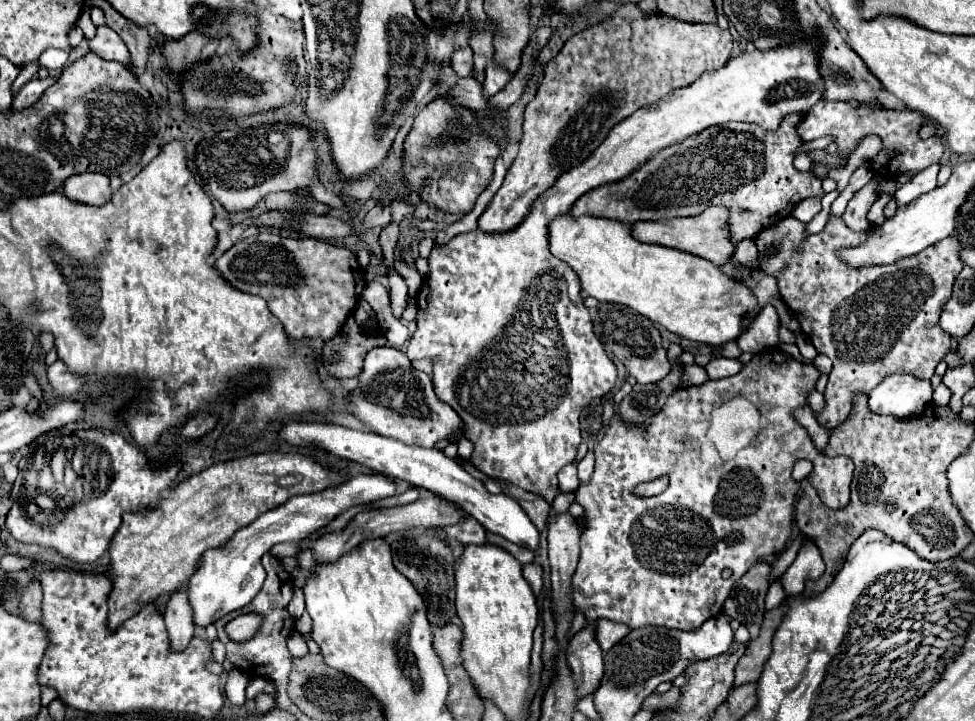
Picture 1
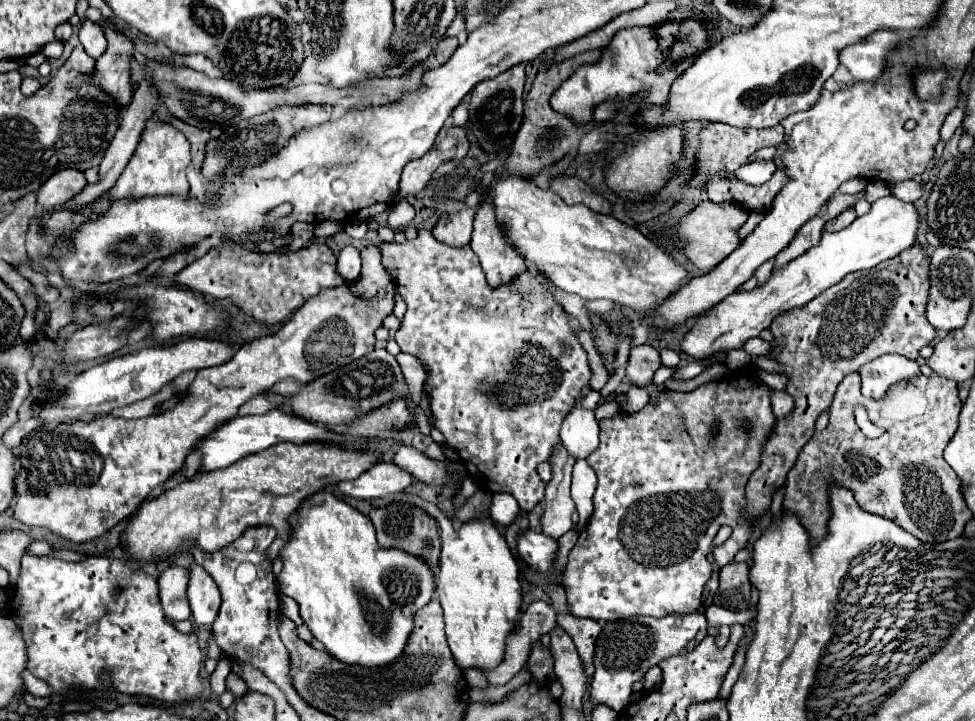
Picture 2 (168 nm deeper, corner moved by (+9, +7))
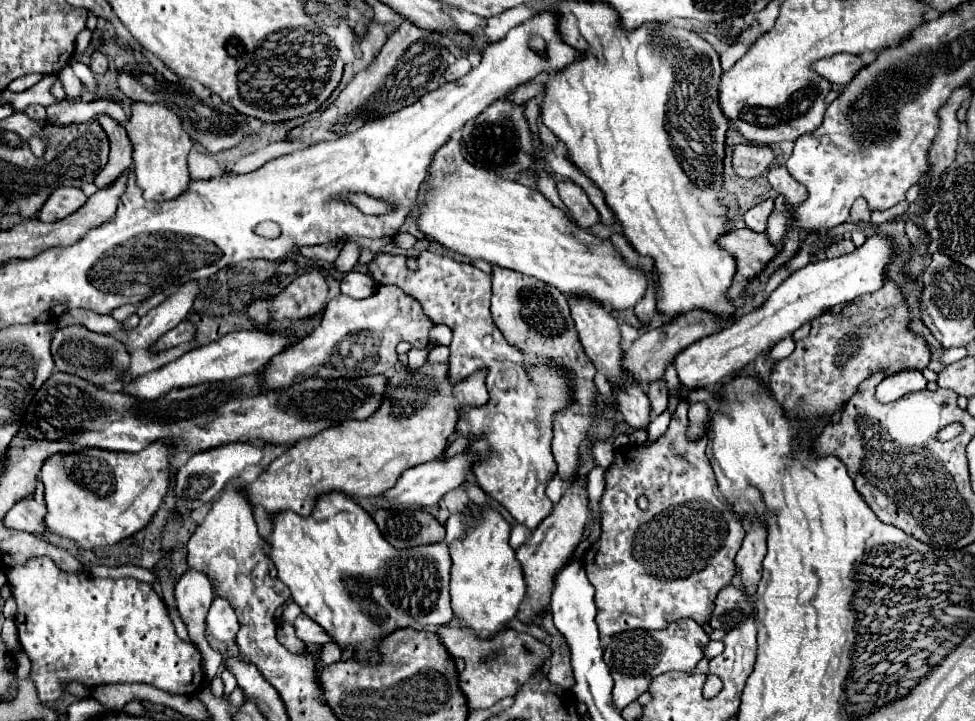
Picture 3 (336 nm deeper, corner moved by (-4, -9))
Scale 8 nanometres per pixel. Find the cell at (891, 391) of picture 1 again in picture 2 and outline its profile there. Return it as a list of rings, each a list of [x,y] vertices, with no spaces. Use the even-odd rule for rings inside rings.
[[[898,354],[878,356],[878,360],[872,360],[870,364],[864,364],[860,368],[862,396],[878,400],[892,384],[908,380],[916,374],[920,374],[920,366],[916,360],[908,360]]]

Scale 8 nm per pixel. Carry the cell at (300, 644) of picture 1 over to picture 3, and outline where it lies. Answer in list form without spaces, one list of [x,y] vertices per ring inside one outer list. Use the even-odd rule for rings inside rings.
[[[329,642],[329,644],[323,644],[321,646],[321,652],[319,652],[319,658],[323,664],[333,664],[333,662],[339,662],[341,660],[341,648],[335,644],[335,642]]]

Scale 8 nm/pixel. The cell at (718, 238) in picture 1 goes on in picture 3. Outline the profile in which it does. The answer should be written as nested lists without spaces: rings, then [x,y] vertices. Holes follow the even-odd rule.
[[[731,228],[727,234],[719,236],[717,240],[719,248],[725,248],[737,262],[737,272],[733,276],[733,284],[727,290],[727,296],[731,300],[737,300],[753,276],[757,276],[775,254],[777,248],[769,244],[765,234],[757,234],[749,228]]]

